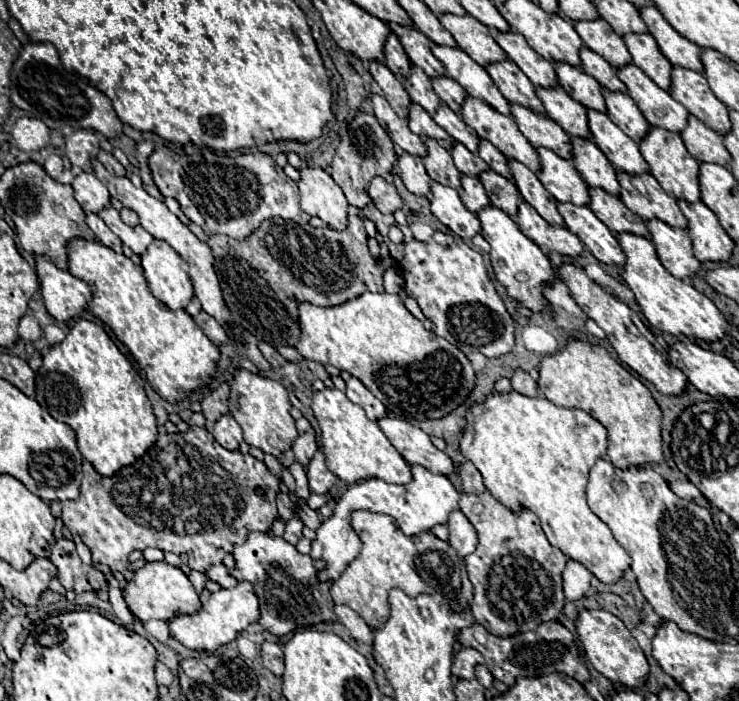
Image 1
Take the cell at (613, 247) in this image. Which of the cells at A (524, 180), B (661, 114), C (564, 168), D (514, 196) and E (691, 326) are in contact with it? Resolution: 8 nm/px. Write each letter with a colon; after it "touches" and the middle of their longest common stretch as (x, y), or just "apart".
A: touches (560, 214)
B: apart
C: touches (573, 203)
D: apart
E: touches (622, 249)

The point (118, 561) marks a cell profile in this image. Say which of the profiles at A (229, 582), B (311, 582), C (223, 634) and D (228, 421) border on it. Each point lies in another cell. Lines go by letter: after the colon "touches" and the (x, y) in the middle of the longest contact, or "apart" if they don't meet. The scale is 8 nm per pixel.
A: touches (213, 565)
B: touches (247, 537)
C: apart
D: touches (220, 443)

